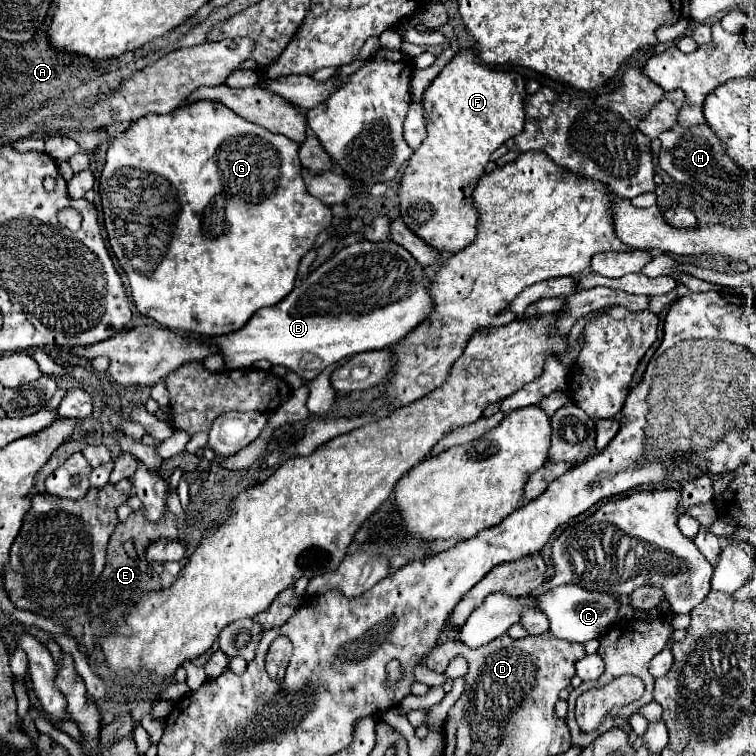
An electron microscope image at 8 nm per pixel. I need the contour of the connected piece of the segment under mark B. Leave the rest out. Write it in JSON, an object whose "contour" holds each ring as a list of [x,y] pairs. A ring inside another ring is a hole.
{"contour":[[[391,239],[381,243],[361,241],[349,245],[335,253],[319,269],[309,273],[309,277],[299,287],[295,287],[287,295],[287,299],[273,307],[257,311],[257,315],[253,315],[253,319],[249,319],[249,323],[241,331],[217,337],[215,343],[219,345],[219,353],[225,359],[225,369],[251,367],[255,361],[265,359],[273,365],[283,365],[299,373],[305,381],[311,381],[325,367],[345,357],[373,349],[389,349],[391,345],[399,343],[421,321],[425,321],[433,309],[431,297],[427,295],[421,277],[421,265],[413,259],[409,251],[405,251]]]}

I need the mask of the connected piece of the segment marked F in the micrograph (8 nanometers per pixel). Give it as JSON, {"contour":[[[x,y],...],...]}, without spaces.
{"contour":[[[471,49],[459,51],[451,63],[431,81],[431,85],[423,93],[423,115],[427,137],[413,151],[407,161],[407,169],[399,181],[399,209],[405,225],[425,243],[429,243],[437,251],[457,253],[465,249],[477,235],[477,209],[473,205],[473,189],[479,177],[485,173],[485,165],[489,163],[491,153],[501,147],[507,139],[519,135],[525,123],[525,81],[519,73],[505,73],[483,67],[475,61],[475,53]]]}

